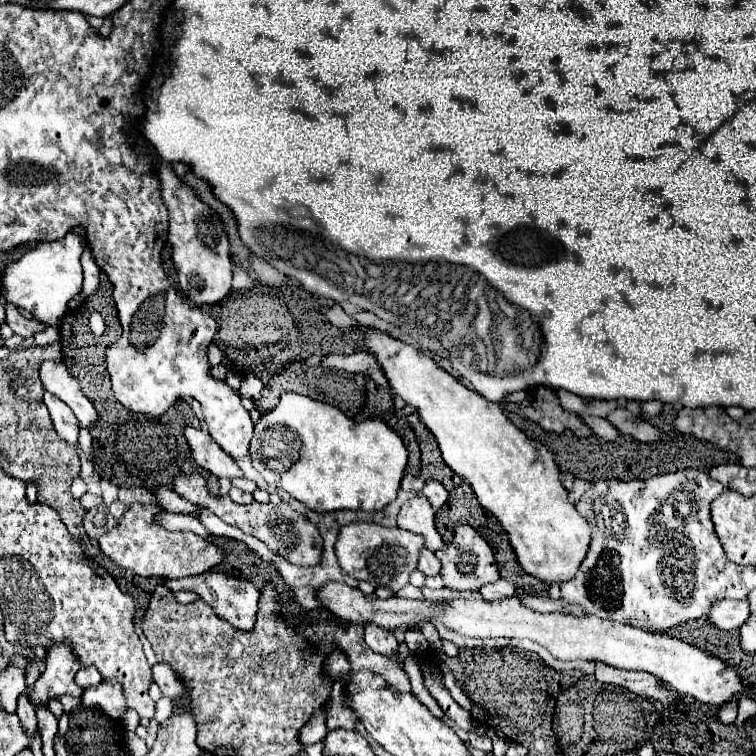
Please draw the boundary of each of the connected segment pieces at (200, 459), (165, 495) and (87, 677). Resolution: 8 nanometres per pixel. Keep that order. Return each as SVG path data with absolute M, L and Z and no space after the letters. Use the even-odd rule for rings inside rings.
M188 426L184 430L184 435L188 439L192 457L200 467L208 469L216 477L228 477L228 479L242 477L242 471L236 465L236 461L228 453L224 453L208 433L204 433L200 428Z
M158 487L158 489L152 489L152 493L154 493L154 497L166 507L166 511L170 511L170 513L178 513L178 515L198 513L198 505L192 505L192 503L188 503L186 499L178 497L172 489Z
M94 665L82 667L80 673L76 675L76 683L80 687L92 687L92 685L98 685L100 681L102 681L102 675L100 675L100 671Z

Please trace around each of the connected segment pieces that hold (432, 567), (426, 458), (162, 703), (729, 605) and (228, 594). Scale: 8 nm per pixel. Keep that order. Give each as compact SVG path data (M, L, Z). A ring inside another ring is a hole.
M422 549L420 551L420 557L418 557L418 569L424 573L424 575L438 575L438 569L440 569L440 561L436 559L436 555L428 549Z
M414 413L410 419L412 421L408 421L408 423L414 429L414 433L418 437L418 443L420 443L420 451L422 451L422 471L420 471L420 477L424 481L436 479L448 491L452 491L460 483L460 477L456 473L452 473L452 469L442 461L438 443L434 439L434 435L426 429L426 425L420 421L418 413Z
M162 697L156 703L156 721L166 721L170 717L170 711L172 711L172 701L168 697Z
M732 599L718 601L718 605L714 605L714 609L710 611L710 621L724 631L740 629L748 619L750 619L748 601L732 601Z
M204 573L204 575L166 581L166 587L170 591L194 591L200 595L202 601L206 601L218 613L218 617L222 617L236 629L240 631L254 629L258 613L258 591L254 589L254 585L250 585L250 581L238 581L234 577L226 577L224 573Z

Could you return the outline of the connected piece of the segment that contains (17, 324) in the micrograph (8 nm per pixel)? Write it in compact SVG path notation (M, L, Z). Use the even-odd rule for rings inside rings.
M8 303L8 307L6 307L6 323L8 323L8 327L14 331L14 333L18 333L20 337L24 337L24 339L28 339L28 337L32 337L38 329L44 329L44 325L40 323L40 321L36 321L36 319L24 319L20 313L18 313L18 307L16 305L12 305L12 303Z

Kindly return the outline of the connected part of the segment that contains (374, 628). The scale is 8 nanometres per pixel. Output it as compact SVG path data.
M364 623L362 627L364 627L364 641L372 651L394 657L396 649L398 649L398 641L390 631L386 631L378 625L372 625L372 623Z

